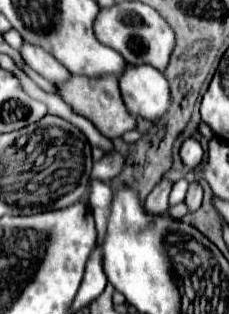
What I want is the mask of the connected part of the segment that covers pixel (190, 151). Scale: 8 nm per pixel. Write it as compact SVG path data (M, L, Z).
M185 139L183 141L183 145L181 145L181 149L179 149L179 155L181 155L181 161L189 167L189 169L193 169L193 167L197 167L201 161L203 161L203 157L205 157L205 149L203 149L203 145L201 145L201 141L199 139Z

